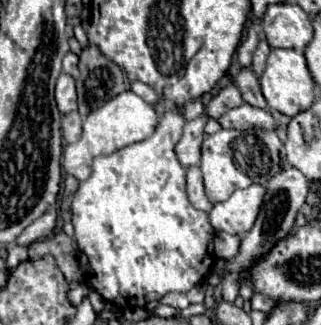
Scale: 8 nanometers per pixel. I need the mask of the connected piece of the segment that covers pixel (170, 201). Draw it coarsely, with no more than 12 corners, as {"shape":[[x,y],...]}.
{"shape":[[184,119],[94,159],[72,201],[86,283],[186,293],[214,229],[186,197]]}

